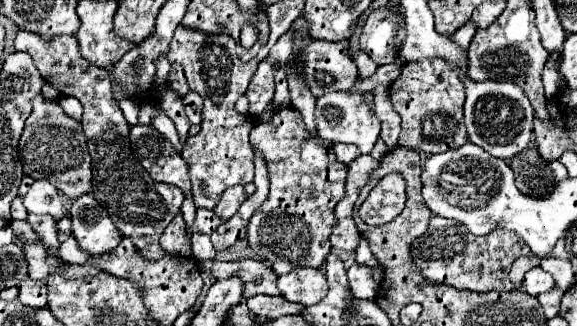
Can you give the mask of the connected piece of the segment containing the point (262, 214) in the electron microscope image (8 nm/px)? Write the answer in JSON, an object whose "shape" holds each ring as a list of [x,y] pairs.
{"shape":[[[275,108],[275,114],[269,122],[261,122],[251,130],[251,146],[259,150],[265,158],[267,172],[269,172],[269,198],[263,202],[263,206],[253,214],[249,226],[247,226],[247,240],[251,250],[263,260],[269,262],[271,268],[281,276],[295,268],[309,266],[319,268],[325,262],[325,256],[331,250],[329,236],[335,226],[335,206],[339,200],[345,198],[345,180],[347,180],[347,166],[337,162],[337,156],[333,152],[333,146],[319,138],[317,134],[311,136],[303,124],[303,116],[293,108]]]}

